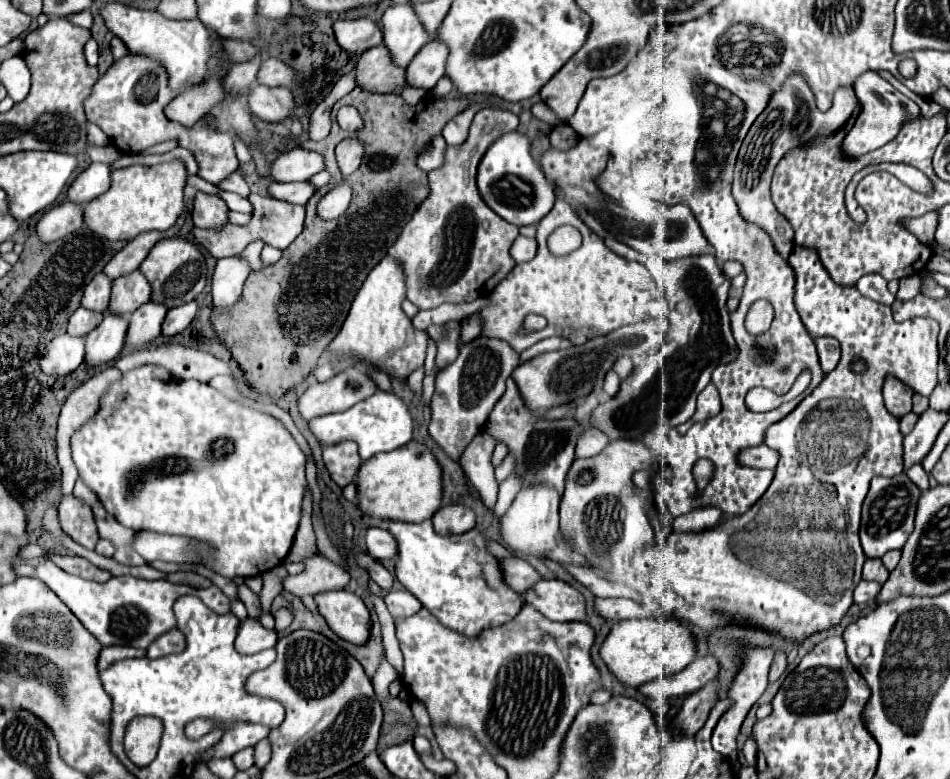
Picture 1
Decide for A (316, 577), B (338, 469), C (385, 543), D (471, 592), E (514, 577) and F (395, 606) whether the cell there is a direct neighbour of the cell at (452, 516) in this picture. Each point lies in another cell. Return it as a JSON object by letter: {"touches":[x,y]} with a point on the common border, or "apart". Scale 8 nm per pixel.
{"A":"apart","B":"apart","C":"apart","D":{"touches":[449,534]},"E":"apart","F":"apart"}

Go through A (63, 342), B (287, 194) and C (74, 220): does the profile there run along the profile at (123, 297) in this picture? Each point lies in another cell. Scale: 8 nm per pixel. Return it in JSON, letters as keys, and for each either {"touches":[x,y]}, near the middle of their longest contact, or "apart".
{"A":"apart","B":"apart","C":"apart"}

